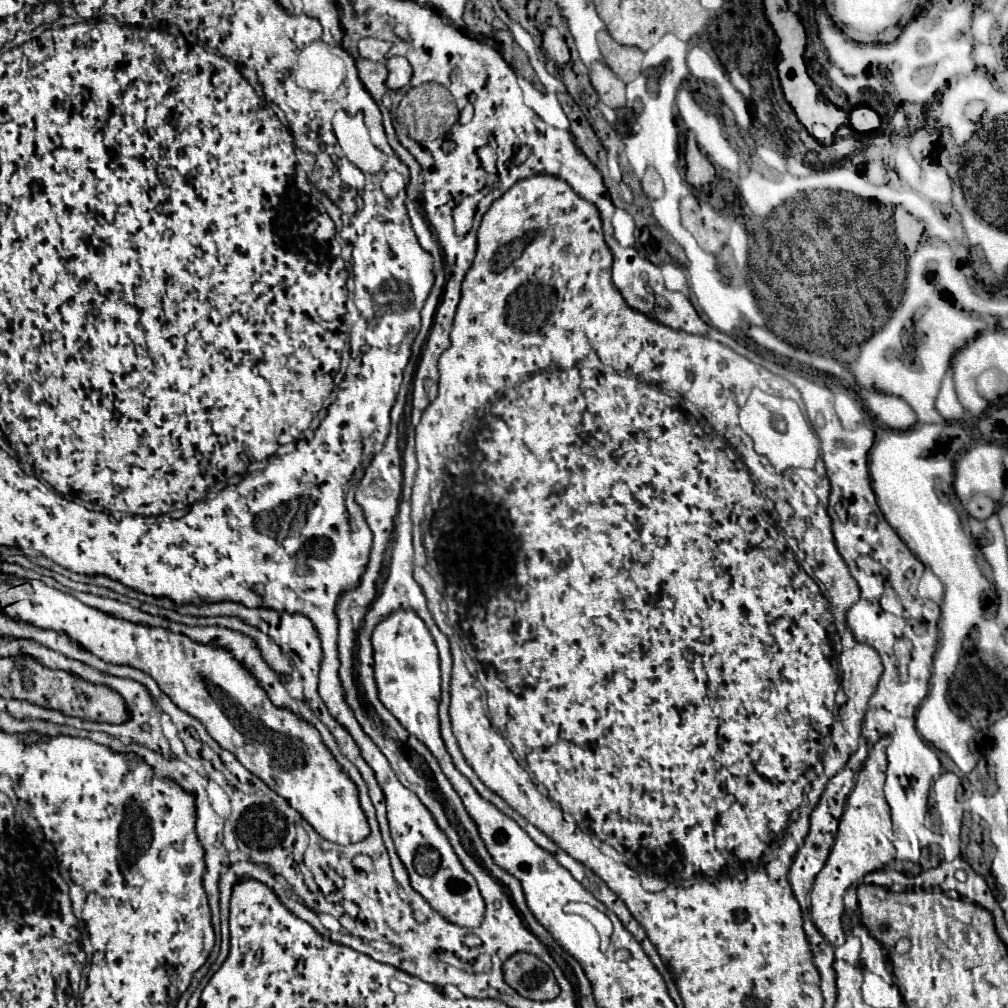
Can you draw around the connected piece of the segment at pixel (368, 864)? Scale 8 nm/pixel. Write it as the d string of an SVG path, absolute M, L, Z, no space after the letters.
M357 854L353 856L351 862L347 862L351 868L355 868L357 872L363 872L363 874L373 874L375 872L375 864L373 864L373 858L367 856L367 854Z

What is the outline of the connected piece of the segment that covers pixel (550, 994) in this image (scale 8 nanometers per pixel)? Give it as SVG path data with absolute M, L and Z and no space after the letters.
M515 952L505 960L503 978L513 990L529 1000L553 1000L561 992L551 968L527 952Z

